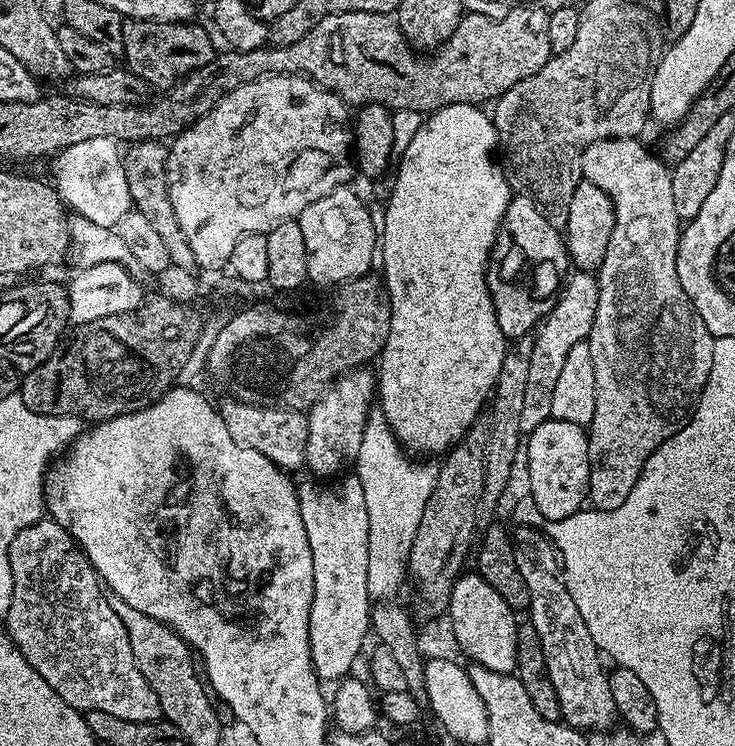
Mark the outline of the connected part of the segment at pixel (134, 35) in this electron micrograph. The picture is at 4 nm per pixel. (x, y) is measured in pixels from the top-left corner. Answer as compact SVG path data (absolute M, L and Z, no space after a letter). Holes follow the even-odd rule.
M130 20L124 22L123 63L129 72L142 78L156 90L167 90L184 79L189 72L206 66L216 55L217 45L212 45L213 33L197 22L167 24L157 20ZM156 87L156 88L155 88Z

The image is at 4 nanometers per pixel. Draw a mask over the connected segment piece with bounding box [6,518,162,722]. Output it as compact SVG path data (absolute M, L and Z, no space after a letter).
M51 518L37 520L29 528L20 529L19 534L12 539L12 545L8 553L10 554L10 568L14 574L14 594L6 617L6 623L8 623L6 631L9 638L14 642L16 649L22 654L22 658L26 658L26 662L30 662L30 666L34 666L34 670L38 670L38 674L42 674L42 678L46 678L46 682L50 682L53 690L69 706L76 708L82 714L90 712L114 714L114 718L126 718L126 722L154 722L161 719L162 713L158 702L158 694L154 694L150 682L146 682L146 678L142 678L142 670L138 670L138 666L134 662L134 650L130 650L130 638L126 634L126 626L122 626L122 618L118 618L118 614L112 609L112 600L106 595L100 577L97 576L91 562L88 561L79 544L73 540L68 529L63 528L61 524L56 523Z

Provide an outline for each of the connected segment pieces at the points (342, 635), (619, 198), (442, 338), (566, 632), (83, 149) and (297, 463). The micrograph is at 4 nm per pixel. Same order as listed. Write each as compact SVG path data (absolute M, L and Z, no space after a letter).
M341 474L335 478L328 478L321 482L316 478L308 478L312 480L299 481L296 497L300 503L300 509L302 510L302 526L306 526L306 534L310 538L310 554L314 554L314 598L312 599L312 605L310 606L310 654L312 655L312 661L316 667L316 675L320 677L321 681L328 682L328 680L333 680L333 682L339 681L341 678L347 677L348 672L352 668L352 663L360 656L360 651L364 648L364 639L370 636L370 613L373 606L373 601L368 595L368 583L366 582L366 566L370 566L370 550L368 549L368 535L370 534L370 514L366 514L366 494L362 494L362 482L355 476L355 474Z
M636 138L630 140L599 140L580 155L580 170L583 179L603 190L612 199L612 205L616 211L614 234L610 234L610 246L606 246L606 258L598 270L598 279L600 281L598 310L594 314L594 326L590 330L586 341L590 350L590 358L594 358L594 382L598 386L598 394L594 398L594 418L586 428L588 434L588 465L590 465L587 503L597 512L618 510L618 506L622 506L622 502L626 502L626 498L630 498L630 490L634 490L634 486L638 482L638 474L642 470L646 458L650 458L650 454L654 454L654 450L658 450L658 446L662 446L662 442L666 442L666 438L670 438L679 428L683 428L688 423L700 397L704 394L704 387L710 378L710 366L714 366L714 342L716 337L710 334L710 330L706 330L706 322L702 322L702 318L698 314L698 310L694 310L686 290L682 290L682 282L678 282L676 259L680 249L682 221L678 210L674 210L674 193L672 193L670 187L672 174L669 165L665 164L655 151L652 151L653 153L647 152L639 144L640 142Z
M474 104L446 105L431 113L421 123L418 134L414 134L410 146L399 153L400 169L396 172L396 181L392 184L392 197L388 200L388 209L382 220L382 239L378 244L378 260L384 263L382 279L390 298L390 334L386 338L384 348L379 354L378 365L378 408L388 419L388 425L397 440L412 454L432 454L428 452L447 453L448 449L461 440L468 433L469 428L477 423L476 415L485 411L490 397L493 395L498 374L502 370L504 356L509 352L502 330L498 326L498 318L494 314L494 302L488 289L488 258L492 254L492 247L496 241L496 234L500 230L500 223L506 214L508 201L514 193L508 186L508 179L504 176L504 169L498 163L494 153L498 148L496 128L492 125L492 117L483 107Z
M524 550L517 551L518 570L526 582L526 590L530 590L530 606L526 609L534 630L538 630L538 642L542 642L542 654L546 658L546 671L554 690L558 694L560 713L563 723L569 728L581 730L608 730L613 727L612 720L617 719L614 698L610 698L608 672L600 665L601 653L594 638L590 638L590 630L586 630L586 622L582 622L582 614L578 614L578 606L574 606L574 598L570 598L568 588L563 579L552 572L547 572L536 560L531 560Z
M113 137L86 138L86 142L74 142L74 146L66 146L55 153L53 160L56 161L52 164L51 179L56 193L75 215L94 222L94 226L115 229L122 218L133 211L122 148Z
M228 398L224 408L222 404L222 415L226 430L230 430L230 438L234 438L234 442L258 450L260 454L266 454L270 462L274 462L283 470L305 467L308 417L303 411L262 404L246 404L242 400Z

